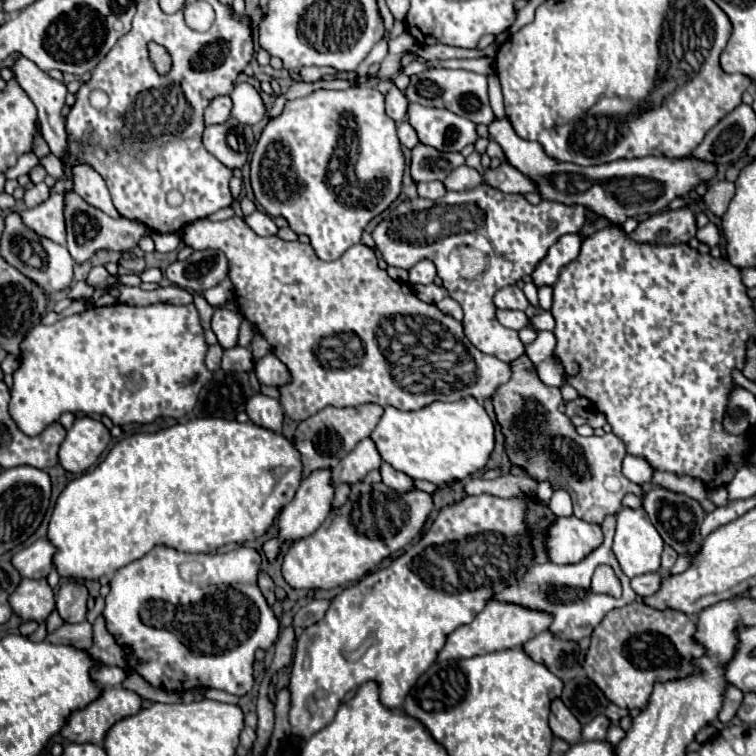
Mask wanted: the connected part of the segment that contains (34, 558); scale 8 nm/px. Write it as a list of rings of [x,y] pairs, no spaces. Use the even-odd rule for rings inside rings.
[[[47,538],[33,542],[31,546],[19,550],[11,564],[17,568],[21,578],[45,578],[53,570],[53,546]]]

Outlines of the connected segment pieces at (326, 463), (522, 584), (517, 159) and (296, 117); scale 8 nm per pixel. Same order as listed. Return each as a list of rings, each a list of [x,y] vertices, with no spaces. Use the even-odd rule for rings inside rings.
[[[361,404],[355,408],[327,406],[319,410],[315,416],[299,422],[293,434],[293,444],[301,454],[303,478],[307,478],[315,470],[337,466],[337,462],[345,458],[357,446],[359,440],[367,438],[373,432],[373,426],[377,426],[381,414],[383,414],[383,408],[377,404]]]
[[[605,516],[605,520],[601,522],[601,530],[603,530],[603,542],[601,546],[597,546],[591,554],[587,554],[581,562],[577,564],[551,564],[551,562],[545,562],[545,564],[533,564],[529,566],[529,570],[517,578],[515,584],[507,586],[505,590],[493,594],[493,600],[497,602],[509,602],[509,604],[517,604],[517,606],[523,606],[523,608],[529,608],[529,610],[539,610],[539,612],[547,612],[553,616],[553,622],[549,626],[549,632],[555,636],[555,638],[561,638],[561,640],[573,640],[573,642],[579,642],[581,638],[585,638],[587,634],[591,634],[591,630],[597,626],[597,622],[601,622],[601,618],[613,610],[613,608],[621,608],[621,606],[627,606],[635,600],[635,592],[631,590],[629,586],[629,578],[623,574],[623,570],[619,568],[619,562],[611,550],[611,544],[613,544],[613,534],[615,534],[615,516]],[[599,564],[607,564],[615,570],[615,574],[619,576],[621,580],[621,586],[623,586],[623,596],[621,598],[613,598],[613,596],[605,596],[605,594],[593,594],[591,592],[591,576],[593,576],[593,570],[599,566]]]
[[[495,118],[489,124],[489,136],[495,140],[511,166],[525,174],[535,186],[541,200],[553,200],[565,206],[581,204],[593,214],[607,218],[611,224],[623,224],[629,216],[639,214],[659,214],[667,210],[669,202],[689,194],[699,184],[707,184],[717,174],[717,164],[689,158],[665,158],[665,156],[647,156],[635,160],[609,162],[599,166],[577,166],[571,162],[557,162],[549,158],[539,142],[523,140],[515,134],[507,118]]]
[[[353,86],[353,88],[347,88],[347,90],[315,90],[305,98],[289,100],[285,104],[283,114],[269,120],[269,124],[265,126],[265,130],[263,130],[259,142],[257,142],[257,148],[255,148],[253,158],[251,158],[251,188],[253,188],[255,200],[265,208],[267,214],[287,218],[291,230],[295,230],[297,234],[305,234],[309,238],[309,244],[313,246],[315,254],[321,260],[337,260],[353,244],[359,244],[363,228],[367,226],[367,222],[373,216],[381,214],[399,196],[403,172],[405,172],[405,160],[403,160],[403,154],[401,154],[401,144],[399,144],[399,138],[397,138],[395,122],[385,114],[385,96],[371,86]]]

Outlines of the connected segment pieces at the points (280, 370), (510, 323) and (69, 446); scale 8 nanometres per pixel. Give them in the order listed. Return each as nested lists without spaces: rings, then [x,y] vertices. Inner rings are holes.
[[[267,354],[261,360],[257,360],[255,374],[257,374],[257,380],[261,384],[273,386],[273,388],[281,388],[281,386],[291,382],[289,368],[275,354]]]
[[[497,310],[497,320],[505,326],[505,328],[511,328],[511,330],[521,330],[525,326],[529,326],[529,318],[525,312],[521,310]]]
[[[79,416],[59,450],[59,464],[73,474],[81,474],[91,468],[103,454],[111,440],[109,430],[101,420]]]

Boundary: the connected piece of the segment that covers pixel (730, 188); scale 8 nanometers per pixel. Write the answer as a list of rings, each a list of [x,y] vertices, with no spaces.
[[[723,180],[723,182],[715,182],[715,184],[711,184],[709,188],[707,188],[707,192],[705,192],[705,196],[703,196],[703,202],[705,202],[705,206],[715,214],[715,216],[723,216],[725,214],[725,210],[727,210],[727,202],[733,198],[733,194],[735,194],[735,184],[733,182],[727,182],[727,180]]]

